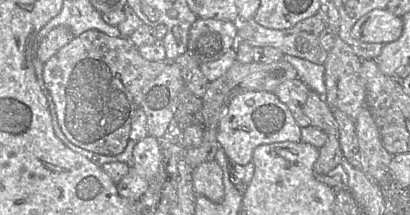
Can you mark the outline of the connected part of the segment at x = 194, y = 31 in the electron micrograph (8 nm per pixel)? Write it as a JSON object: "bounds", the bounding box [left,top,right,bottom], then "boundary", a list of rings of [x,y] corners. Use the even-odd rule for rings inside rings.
{"bounds":[187,18,238,64],"boundary":[[[198,18],[191,26],[187,53],[198,64],[218,60],[238,42],[238,22]]]}

